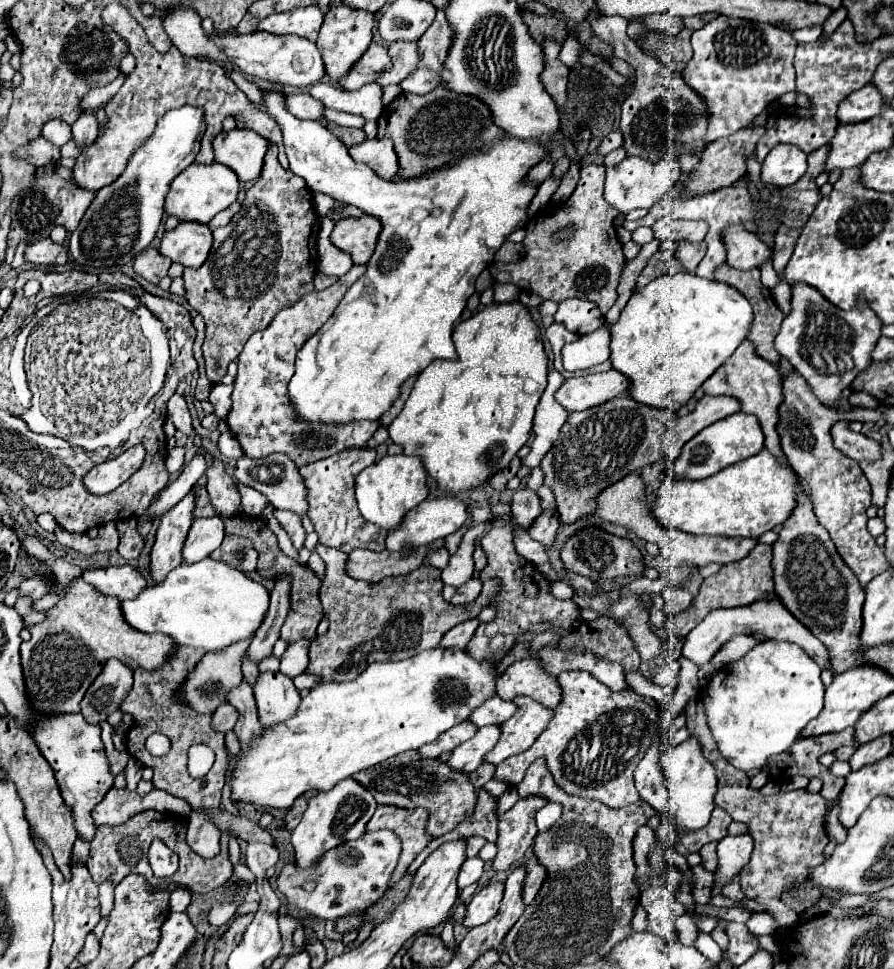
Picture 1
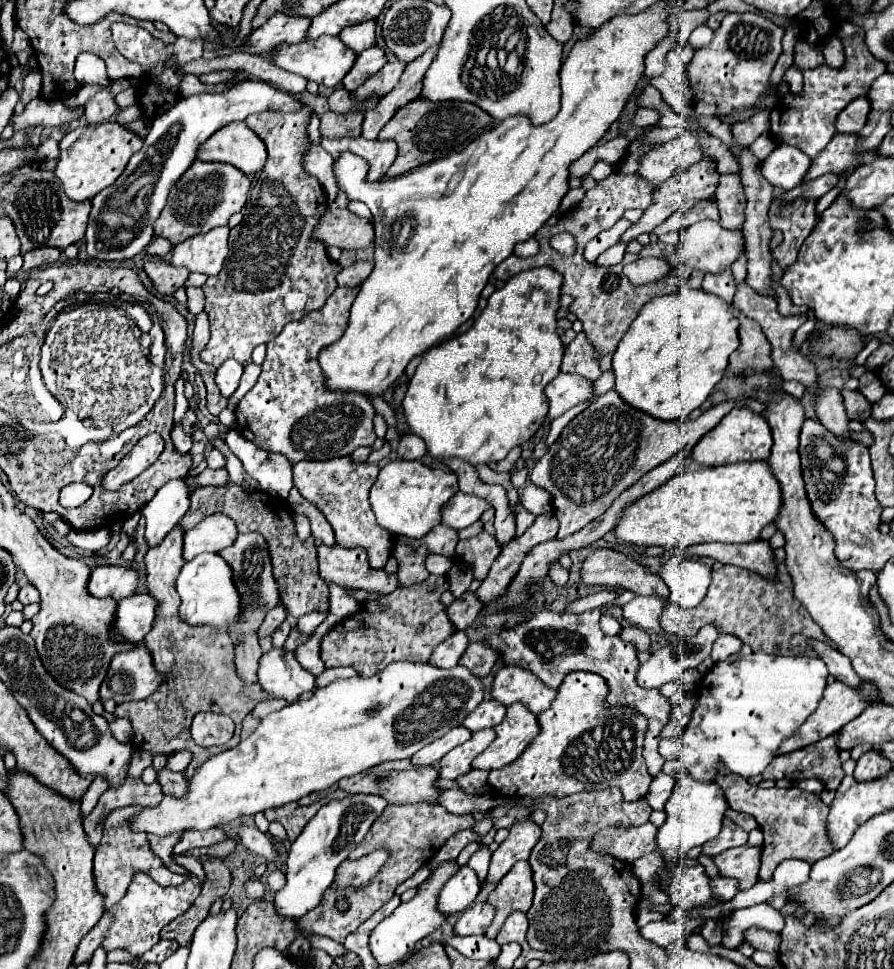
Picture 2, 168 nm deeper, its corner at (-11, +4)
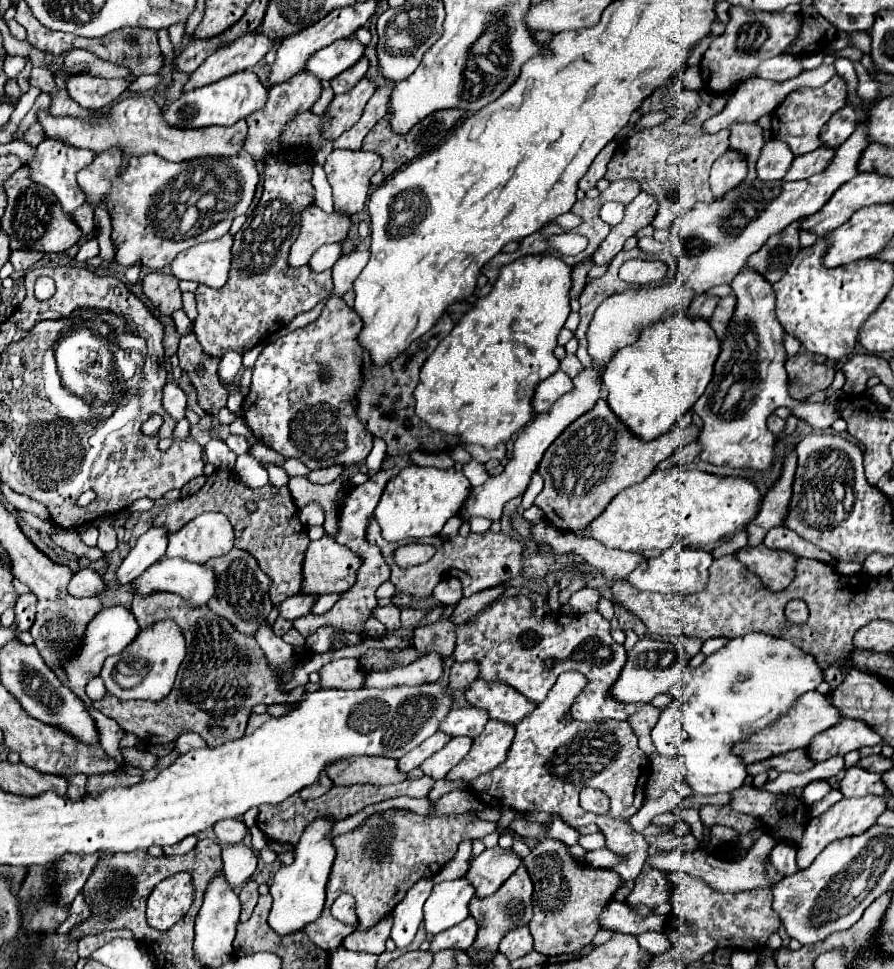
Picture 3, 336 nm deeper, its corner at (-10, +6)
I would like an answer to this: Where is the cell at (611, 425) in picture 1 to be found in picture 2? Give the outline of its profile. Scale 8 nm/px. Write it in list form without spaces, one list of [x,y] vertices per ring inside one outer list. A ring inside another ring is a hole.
[[[615,389],[597,397],[561,431],[559,439],[539,459],[529,477],[535,487],[545,489],[551,495],[551,501],[555,501],[555,517],[559,519],[557,537],[567,537],[601,517],[625,489],[675,453],[691,457],[691,449],[697,441],[709,433],[731,407],[733,401],[723,401],[693,421],[661,423],[659,419],[651,419],[649,415],[623,405],[623,399],[619,399]]]

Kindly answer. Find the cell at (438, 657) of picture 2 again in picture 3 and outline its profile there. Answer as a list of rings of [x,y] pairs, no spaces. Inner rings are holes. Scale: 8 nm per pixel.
[[[428,653],[426,657],[420,657],[418,661],[388,669],[388,671],[370,671],[364,673],[364,685],[366,687],[390,687],[390,685],[420,685],[428,681],[438,681],[444,671],[444,661],[438,657],[438,653]]]

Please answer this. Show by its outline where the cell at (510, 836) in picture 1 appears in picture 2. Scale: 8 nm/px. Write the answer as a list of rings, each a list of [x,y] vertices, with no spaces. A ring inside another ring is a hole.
[[[531,819],[515,823],[509,829],[509,837],[493,851],[487,883],[499,883],[517,861],[529,859],[531,847],[539,841],[539,825]]]

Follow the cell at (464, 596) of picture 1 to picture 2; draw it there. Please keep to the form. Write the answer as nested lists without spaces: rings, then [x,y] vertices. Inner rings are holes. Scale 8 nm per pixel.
[[[463,593],[461,599],[453,601],[447,607],[447,617],[457,631],[465,631],[475,621],[481,607],[483,605],[479,603],[479,599],[475,599],[475,593]]]

